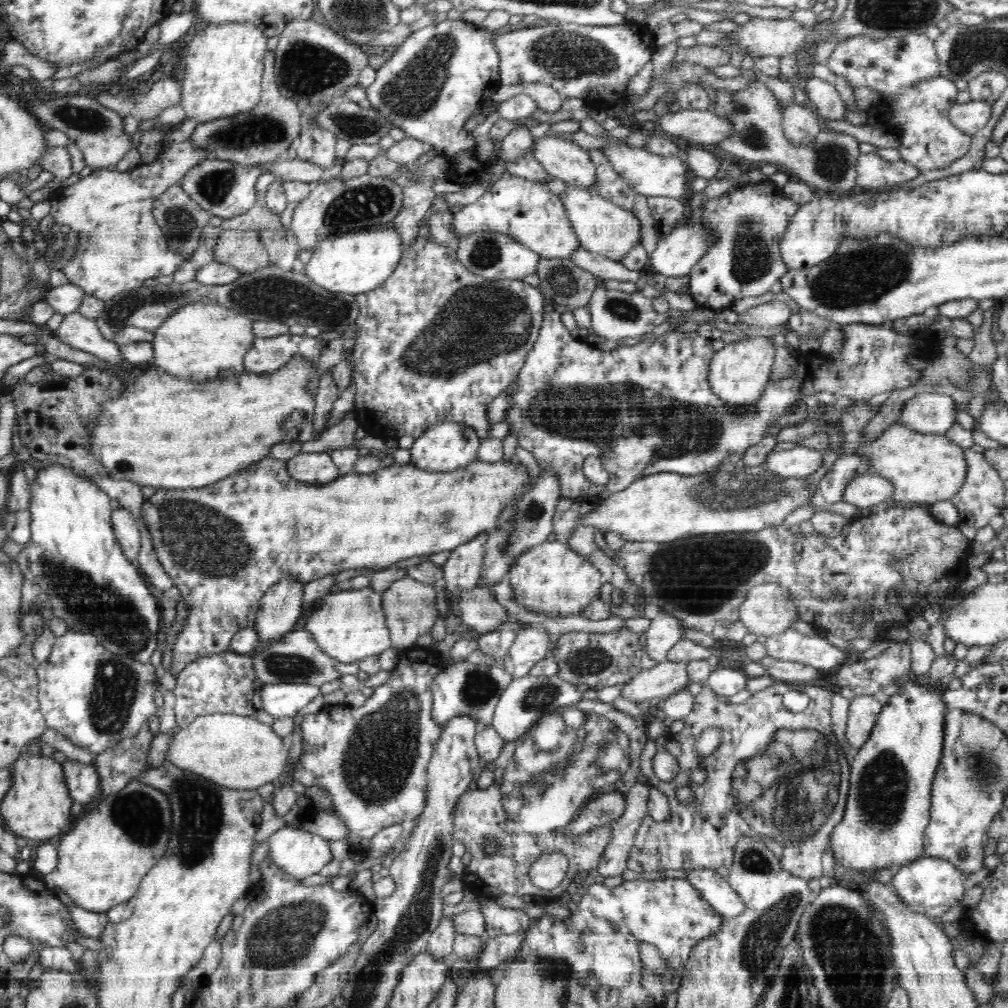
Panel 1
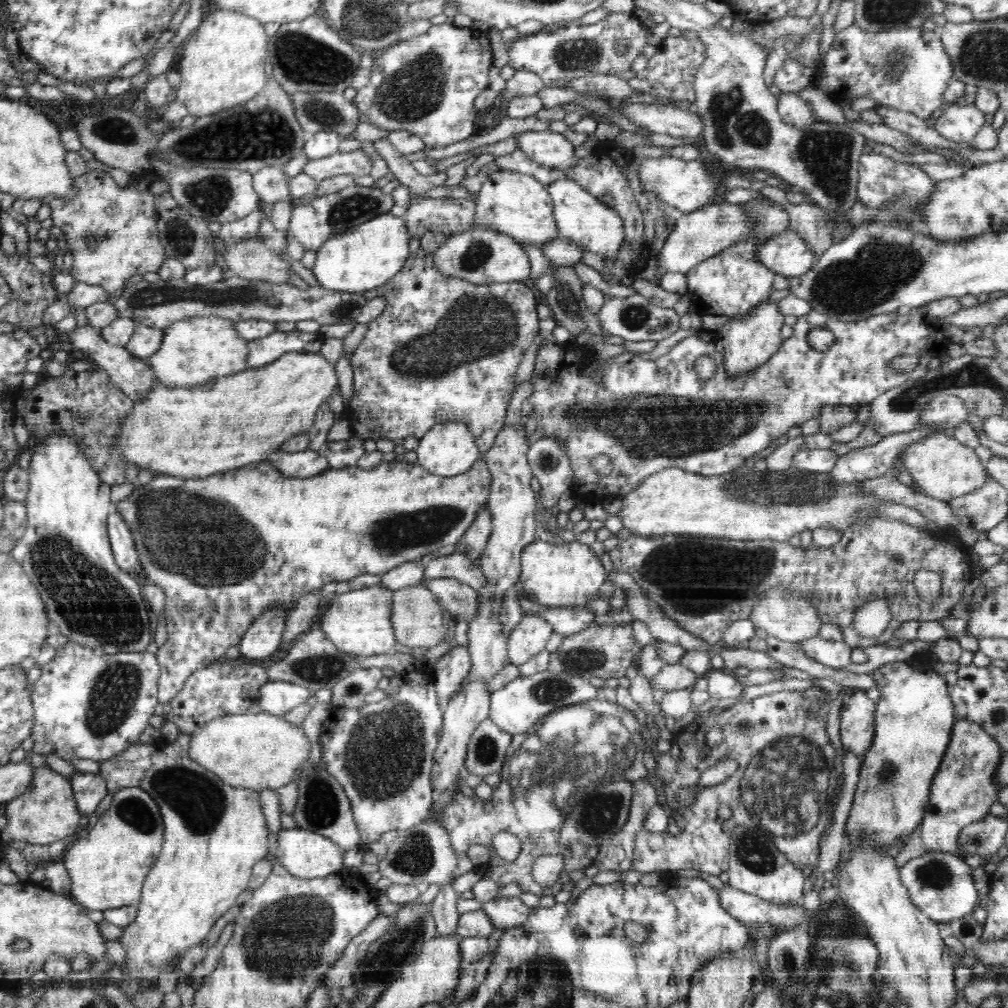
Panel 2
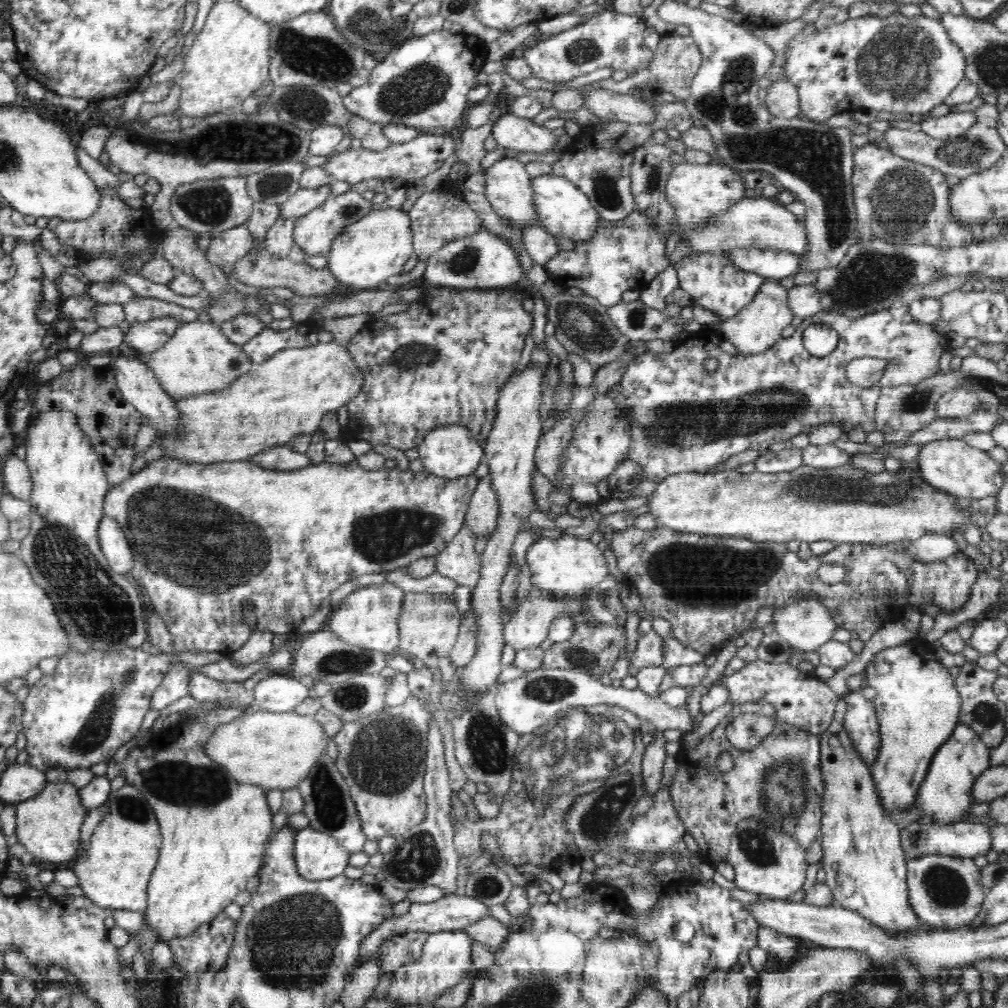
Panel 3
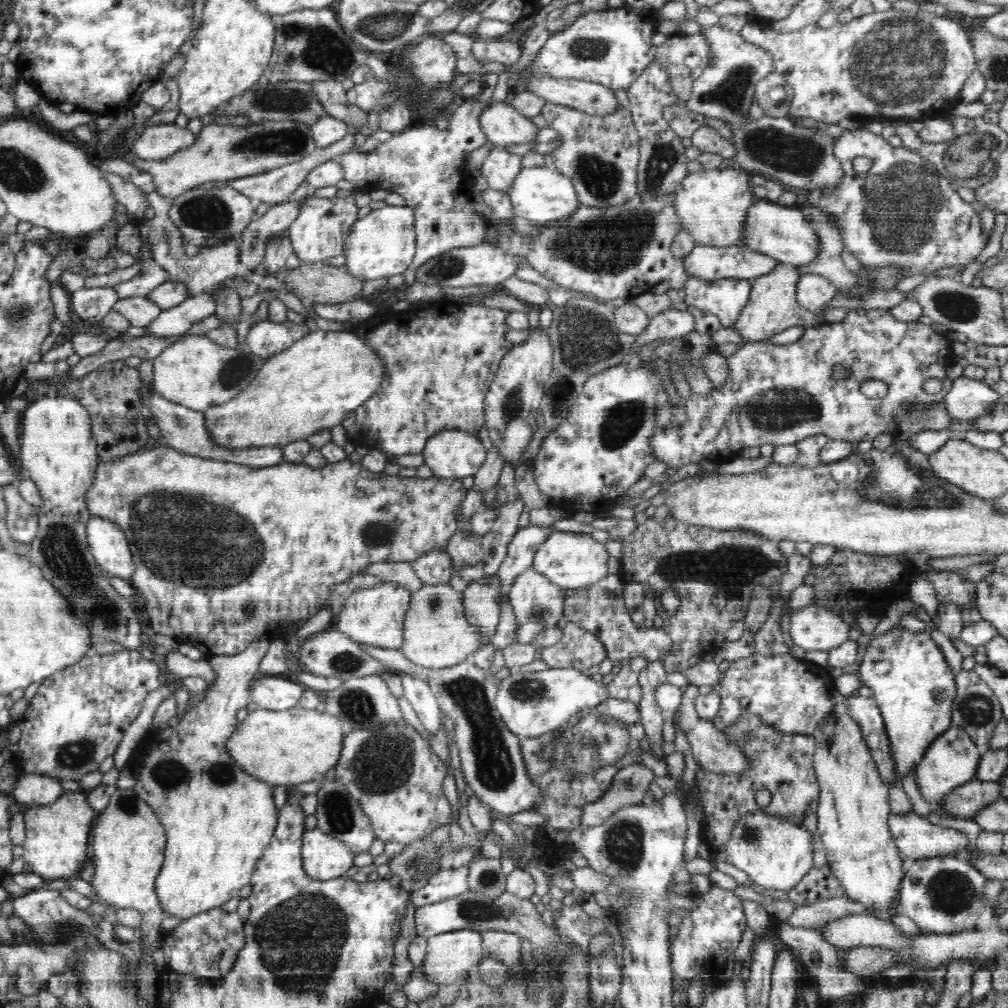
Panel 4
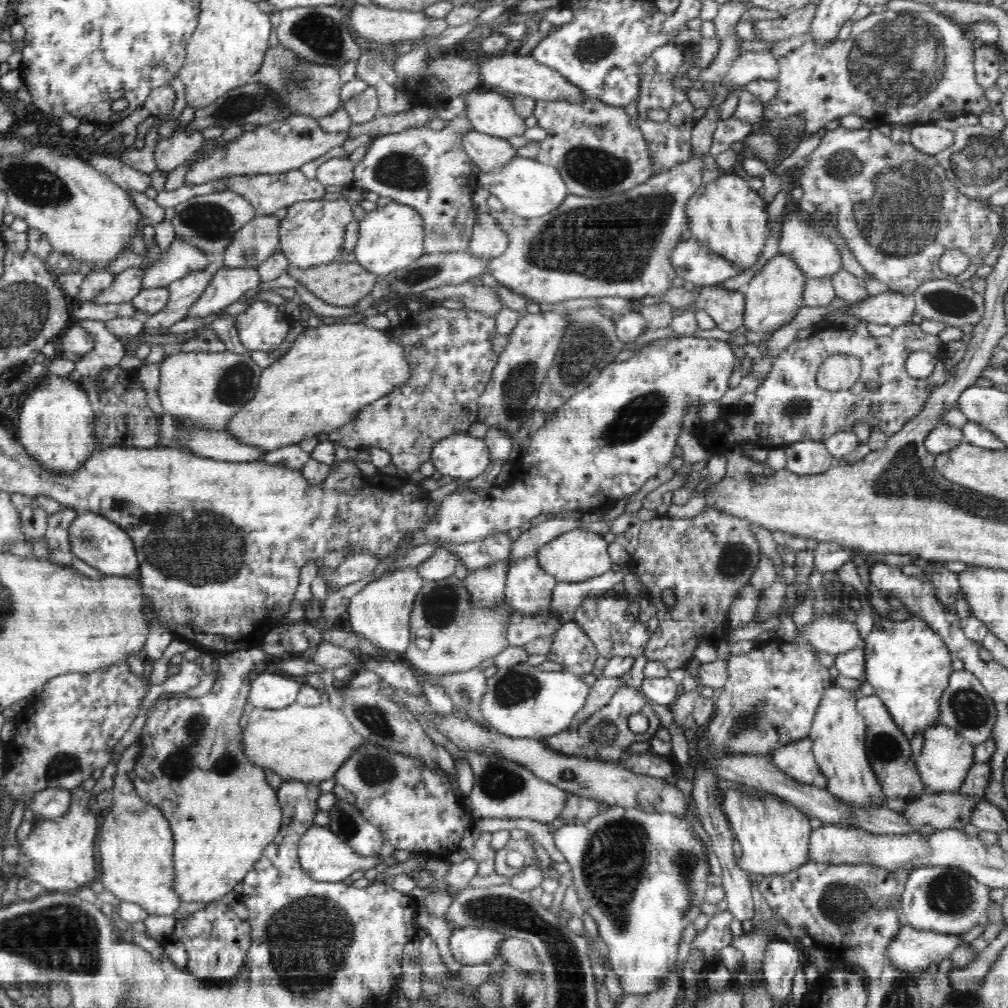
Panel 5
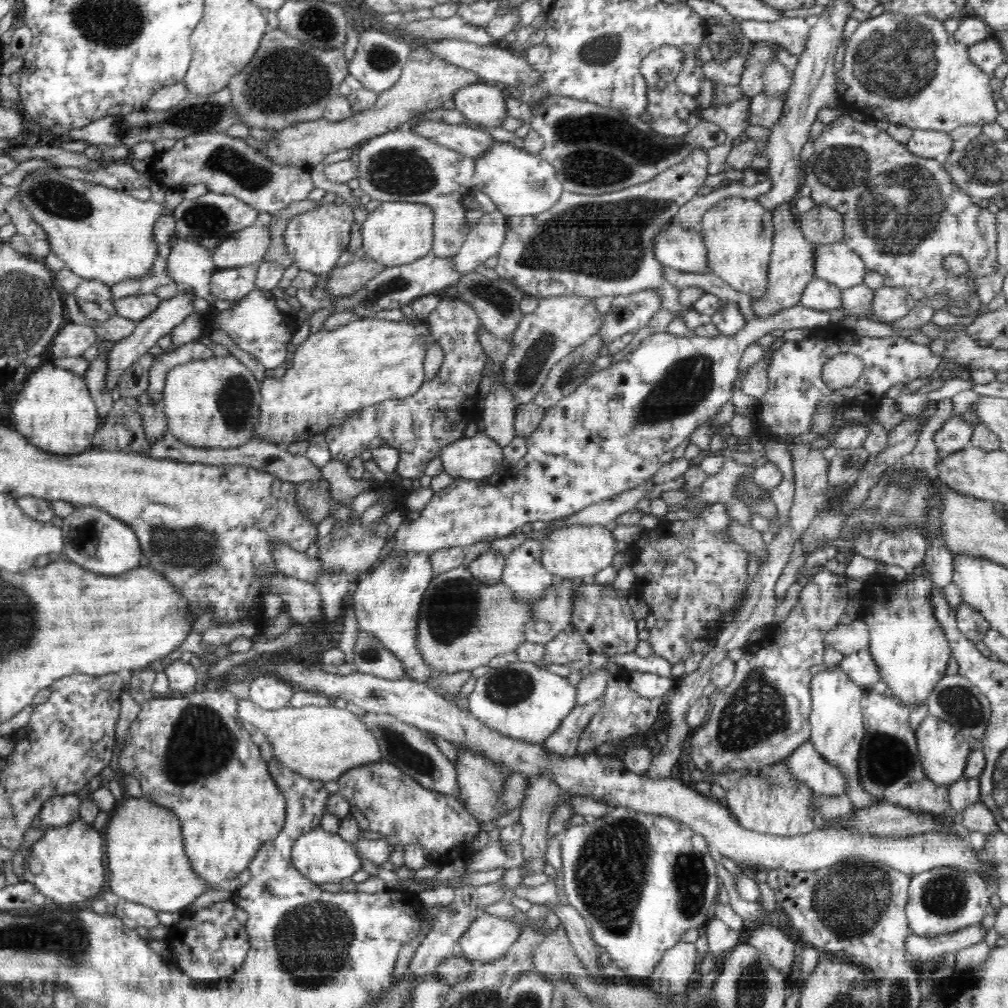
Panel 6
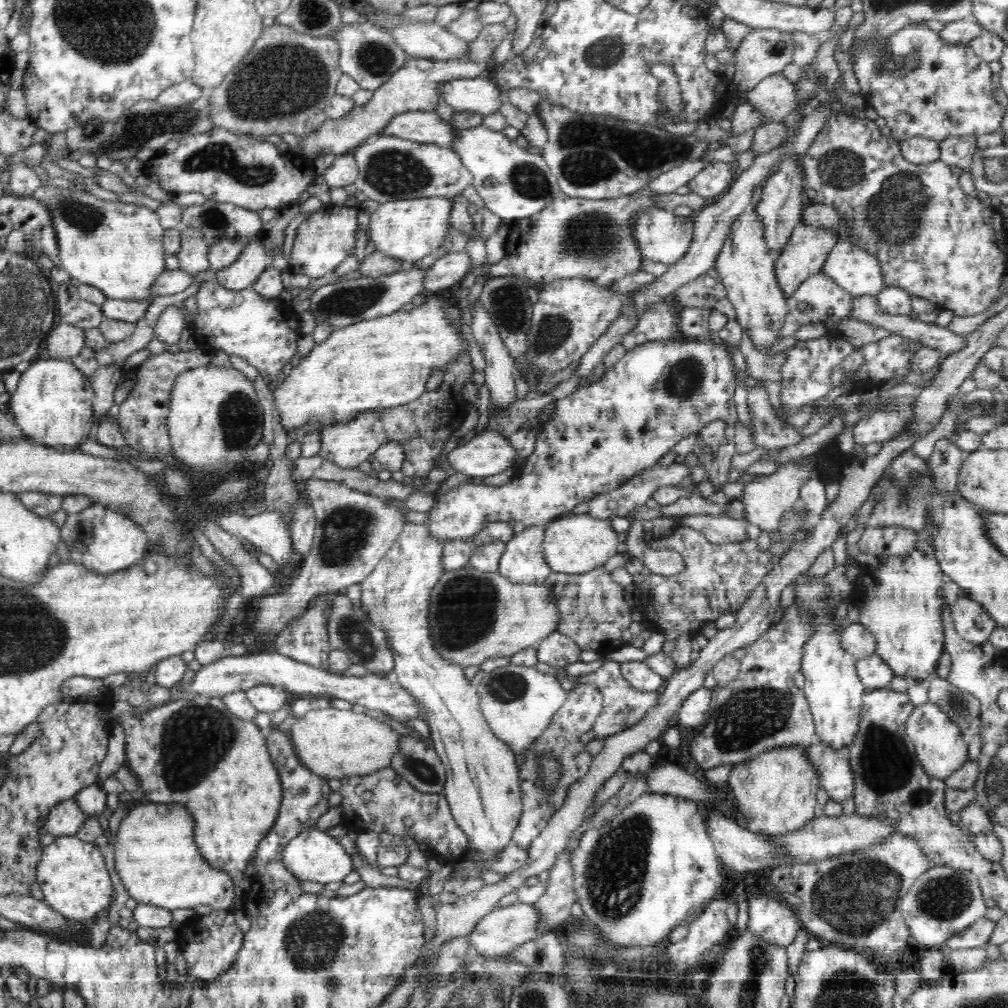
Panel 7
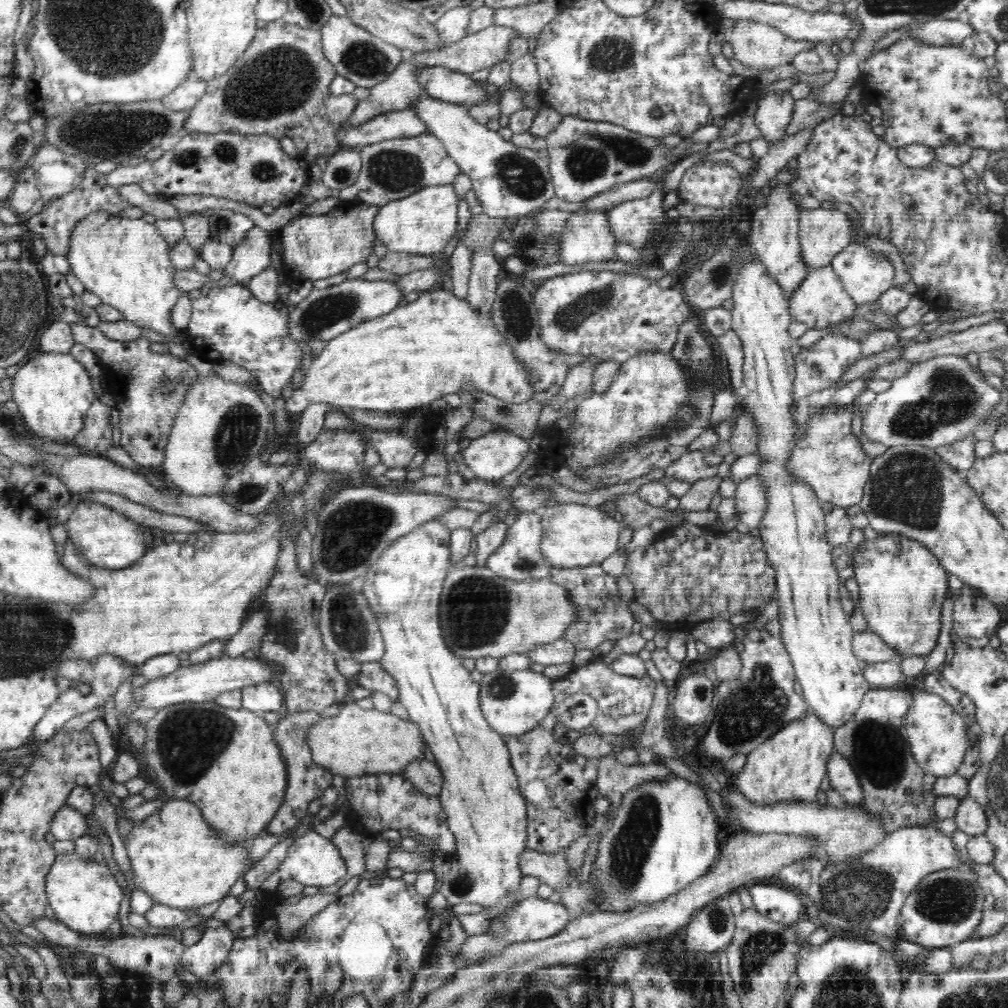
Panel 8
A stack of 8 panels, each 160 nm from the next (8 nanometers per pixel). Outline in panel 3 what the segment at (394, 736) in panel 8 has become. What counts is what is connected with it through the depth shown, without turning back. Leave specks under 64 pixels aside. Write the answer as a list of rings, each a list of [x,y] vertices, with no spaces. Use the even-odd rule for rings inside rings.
[[[252,708],[244,711],[232,722],[220,726],[205,744],[208,756],[228,770],[239,783],[258,785],[264,793],[272,789],[289,789],[298,787],[307,776],[316,760],[327,752],[328,736],[324,728],[313,717],[296,714],[296,711],[273,713]]]

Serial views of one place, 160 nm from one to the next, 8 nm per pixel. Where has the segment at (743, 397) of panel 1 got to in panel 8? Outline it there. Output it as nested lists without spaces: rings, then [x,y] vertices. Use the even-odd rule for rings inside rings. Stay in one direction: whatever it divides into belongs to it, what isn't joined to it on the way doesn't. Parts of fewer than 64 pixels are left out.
[[[838,209],[800,210],[800,253],[810,270],[830,265],[836,254],[851,243],[851,218]]]

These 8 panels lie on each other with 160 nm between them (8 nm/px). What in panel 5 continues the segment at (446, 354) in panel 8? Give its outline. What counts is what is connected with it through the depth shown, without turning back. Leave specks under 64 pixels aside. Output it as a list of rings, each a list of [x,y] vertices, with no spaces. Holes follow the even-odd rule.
[[[363,322],[306,328],[296,337],[286,354],[263,369],[256,396],[234,416],[228,433],[244,445],[270,451],[282,446],[299,445],[307,438],[340,429],[340,426],[356,418],[361,409],[404,386],[411,378],[410,361],[406,359],[404,347],[388,331],[366,326]]]

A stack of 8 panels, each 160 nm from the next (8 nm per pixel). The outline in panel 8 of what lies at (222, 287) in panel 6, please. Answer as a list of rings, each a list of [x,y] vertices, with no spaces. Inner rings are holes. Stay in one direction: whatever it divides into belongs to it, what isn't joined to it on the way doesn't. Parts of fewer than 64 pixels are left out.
[[[254,225],[246,233],[244,240],[234,247],[224,275],[232,278],[232,282],[248,282],[255,274],[270,265],[272,248],[268,232]]]

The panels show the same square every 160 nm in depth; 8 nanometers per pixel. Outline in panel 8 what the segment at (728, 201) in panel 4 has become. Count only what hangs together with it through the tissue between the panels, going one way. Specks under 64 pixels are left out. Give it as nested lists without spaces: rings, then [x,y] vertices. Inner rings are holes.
[[[744,260],[742,262],[740,272],[736,274],[736,280],[734,280],[732,300],[734,307],[731,310],[731,329],[740,337],[744,353],[742,391],[744,398],[740,402],[743,409],[750,413],[750,417],[754,419],[754,423],[760,431],[756,453],[764,459],[764,462],[757,469],[757,475],[761,478],[765,488],[767,507],[758,530],[760,531],[760,540],[764,543],[767,561],[771,562],[771,567],[775,570],[781,639],[793,664],[798,684],[802,686],[803,694],[808,700],[810,708],[816,713],[816,717],[820,718],[820,721],[836,730],[844,722],[852,720],[863,701],[863,696],[871,689],[871,686],[864,677],[862,663],[853,653],[852,638],[855,633],[850,627],[849,616],[844,613],[840,603],[838,590],[840,590],[839,584],[843,582],[843,579],[832,560],[833,546],[826,540],[826,522],[822,502],[808,483],[798,482],[796,477],[790,475],[787,468],[790,456],[797,446],[794,438],[800,428],[792,416],[792,407],[796,403],[793,400],[796,369],[794,369],[795,356],[790,353],[790,346],[794,339],[788,333],[788,326],[793,318],[783,290],[767,273],[760,260]]]

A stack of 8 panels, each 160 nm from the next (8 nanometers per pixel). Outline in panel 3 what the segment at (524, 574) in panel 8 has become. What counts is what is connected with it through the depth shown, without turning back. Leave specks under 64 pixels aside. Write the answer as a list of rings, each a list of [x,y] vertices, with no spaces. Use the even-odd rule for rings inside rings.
[[[532,585],[526,600],[517,606],[503,626],[505,644],[510,644],[516,651],[538,647],[546,640],[551,622],[570,612],[576,614],[578,610],[576,602],[570,608],[570,601],[558,600],[548,591]]]

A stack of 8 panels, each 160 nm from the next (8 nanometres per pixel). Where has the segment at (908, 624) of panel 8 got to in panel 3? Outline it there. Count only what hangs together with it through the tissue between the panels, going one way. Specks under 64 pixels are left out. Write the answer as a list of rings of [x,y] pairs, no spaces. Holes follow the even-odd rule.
[[[916,636],[904,644],[877,652],[863,673],[866,686],[876,689],[877,692],[872,701],[875,704],[876,717],[879,722],[880,754],[870,770],[880,803],[888,816],[908,812],[912,809],[912,805],[916,805],[918,789],[928,772],[932,757],[940,746],[952,736],[953,730],[959,723],[960,693],[954,684],[955,680],[948,671],[935,658],[933,645]]]

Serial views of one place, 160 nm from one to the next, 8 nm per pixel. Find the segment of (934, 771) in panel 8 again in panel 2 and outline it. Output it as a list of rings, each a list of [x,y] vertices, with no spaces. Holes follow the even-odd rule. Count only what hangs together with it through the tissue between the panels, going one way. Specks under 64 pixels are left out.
[[[958,718],[938,772],[933,778],[929,801],[921,822],[922,844],[926,852],[944,852],[966,858],[959,848],[959,834],[968,825],[982,820],[997,801],[999,784],[993,780],[994,769],[1004,753],[992,735],[981,724]]]

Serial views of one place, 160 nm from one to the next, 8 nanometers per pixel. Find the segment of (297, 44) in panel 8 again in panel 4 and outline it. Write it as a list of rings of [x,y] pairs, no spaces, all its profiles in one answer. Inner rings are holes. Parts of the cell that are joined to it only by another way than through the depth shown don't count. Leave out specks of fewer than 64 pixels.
[[[314,81],[310,86],[327,114],[346,123],[350,131],[352,126],[360,130],[366,124],[369,113],[348,102],[347,90],[344,90],[340,81]]]

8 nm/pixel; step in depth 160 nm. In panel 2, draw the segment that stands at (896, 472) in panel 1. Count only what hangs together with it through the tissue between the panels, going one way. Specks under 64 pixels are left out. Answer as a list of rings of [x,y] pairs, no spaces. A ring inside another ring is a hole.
[[[951,433],[922,438],[921,442],[909,445],[899,455],[898,460],[910,472],[913,482],[919,488],[918,492],[932,498],[948,502],[957,496],[970,494],[986,484],[988,472],[975,450],[955,440]]]

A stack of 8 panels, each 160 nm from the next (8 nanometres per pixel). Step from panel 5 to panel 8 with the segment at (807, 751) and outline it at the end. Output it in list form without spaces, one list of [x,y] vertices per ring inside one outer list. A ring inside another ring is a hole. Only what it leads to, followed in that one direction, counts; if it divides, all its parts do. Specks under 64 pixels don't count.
[[[836,751],[828,758],[827,774],[831,788],[843,796],[848,804],[858,806],[864,800],[864,791],[851,763]]]

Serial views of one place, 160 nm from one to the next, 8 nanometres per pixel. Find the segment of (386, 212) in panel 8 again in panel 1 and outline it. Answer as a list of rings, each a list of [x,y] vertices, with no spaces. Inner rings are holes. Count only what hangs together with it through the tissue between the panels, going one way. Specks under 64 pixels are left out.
[[[389,222],[386,225],[376,225],[363,231],[321,240],[313,247],[314,252],[304,272],[318,286],[333,293],[359,295],[382,286],[390,278],[402,258],[404,249],[394,223]]]

